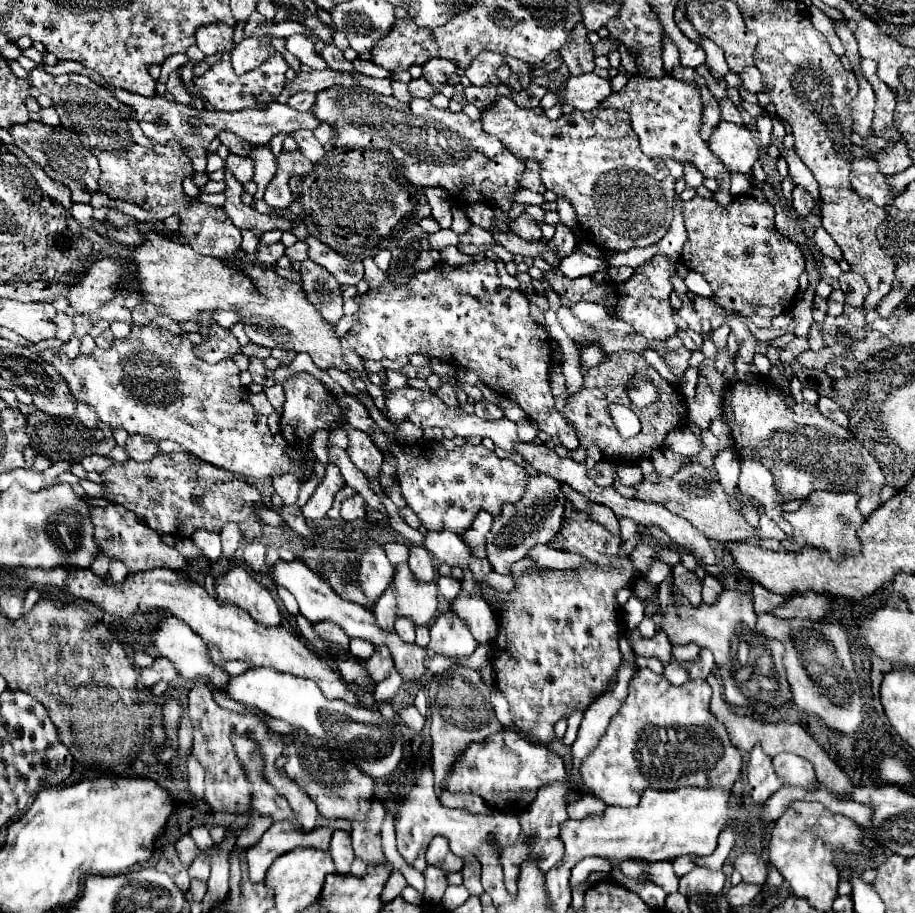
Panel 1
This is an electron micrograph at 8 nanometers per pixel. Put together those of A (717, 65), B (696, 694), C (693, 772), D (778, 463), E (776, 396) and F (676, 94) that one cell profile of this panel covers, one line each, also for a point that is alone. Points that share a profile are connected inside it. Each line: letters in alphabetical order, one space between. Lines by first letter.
A
B C
D E
F

